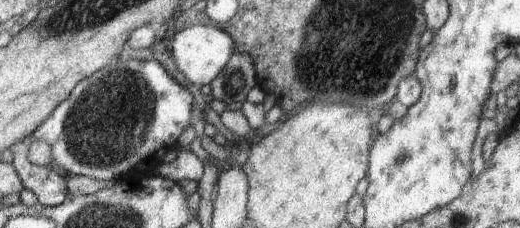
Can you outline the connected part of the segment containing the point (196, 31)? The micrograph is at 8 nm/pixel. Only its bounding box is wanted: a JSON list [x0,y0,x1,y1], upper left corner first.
[173,25,238,86]

